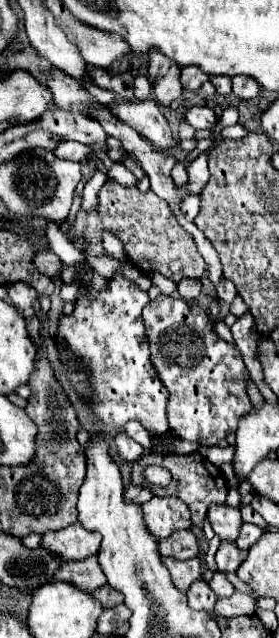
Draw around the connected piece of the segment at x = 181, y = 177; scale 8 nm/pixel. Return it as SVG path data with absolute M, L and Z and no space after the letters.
M177 162L175 166L173 166L173 170L171 170L171 178L173 178L173 182L175 182L175 186L185 186L187 182L189 182L189 176L187 176L187 170L185 170L185 166L181 164L181 162Z

